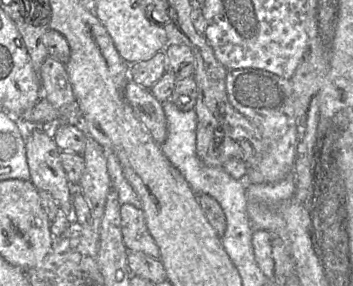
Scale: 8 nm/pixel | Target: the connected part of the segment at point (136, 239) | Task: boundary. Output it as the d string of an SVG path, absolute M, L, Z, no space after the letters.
M131 204L120 207L121 232L128 251L139 251L159 259L160 250L149 233L143 211Z

